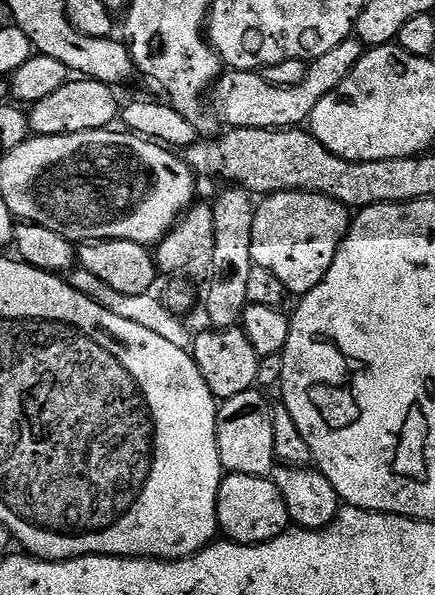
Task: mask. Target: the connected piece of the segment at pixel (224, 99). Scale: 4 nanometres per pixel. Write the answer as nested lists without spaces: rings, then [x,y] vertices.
[[[351,38],[340,42],[340,46],[332,46],[328,54],[318,56],[309,61],[304,78],[292,86],[276,86],[262,77],[261,71],[236,72],[223,71],[216,81],[220,116],[227,120],[230,128],[251,128],[252,130],[268,130],[269,128],[296,128],[309,121],[312,110],[320,106],[320,101],[328,98],[348,74],[360,62],[364,55],[364,45],[361,40]]]

